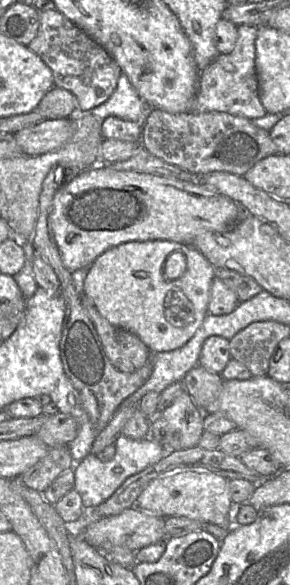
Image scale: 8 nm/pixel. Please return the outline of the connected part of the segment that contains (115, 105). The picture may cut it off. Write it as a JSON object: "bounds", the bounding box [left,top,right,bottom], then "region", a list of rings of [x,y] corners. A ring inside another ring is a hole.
{"bounds":[85,72,149,124],"region":[[[121,72],[112,95],[103,104],[85,114],[92,114],[101,120],[114,116],[142,124],[149,115],[149,109],[129,82],[126,74]]]}

